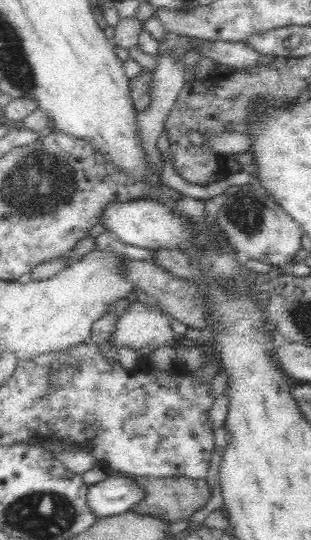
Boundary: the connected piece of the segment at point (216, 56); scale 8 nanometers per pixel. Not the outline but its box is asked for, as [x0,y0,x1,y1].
[191,38,260,71]

